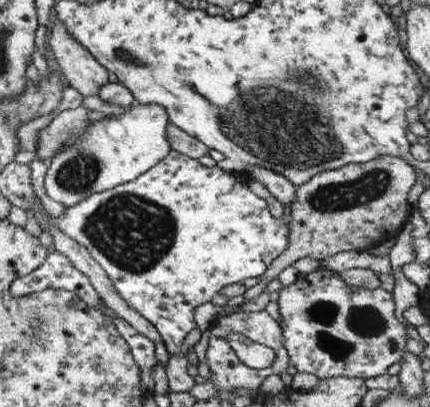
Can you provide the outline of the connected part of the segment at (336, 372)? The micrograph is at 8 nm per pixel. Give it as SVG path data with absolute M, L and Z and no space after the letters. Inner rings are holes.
M317 267L313 273L301 273L293 285L280 290L278 299L283 342L289 353L289 363L295 371L310 373L319 379L345 376L348 378L375 377L387 373L387 368L400 362L406 353L406 342L412 334L399 322L391 292L382 289L352 288L335 272Z

